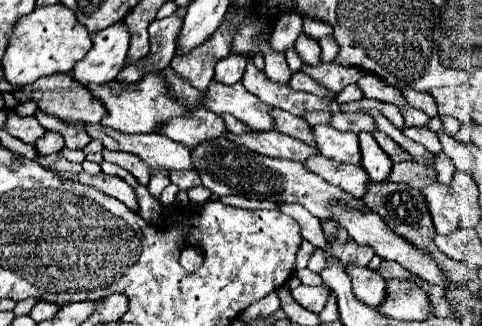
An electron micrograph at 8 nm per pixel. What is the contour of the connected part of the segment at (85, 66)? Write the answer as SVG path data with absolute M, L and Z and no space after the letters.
M123 22L113 24L113 28L105 28L105 32L97 32L93 38L93 48L73 68L73 80L77 80L81 86L103 86L113 82L127 64L127 48L129 32Z

